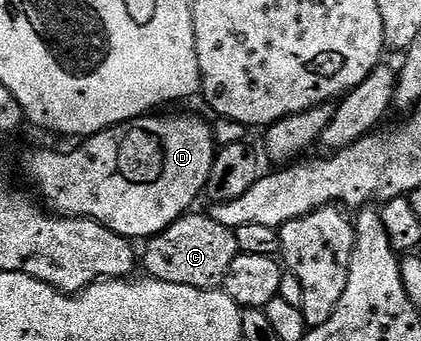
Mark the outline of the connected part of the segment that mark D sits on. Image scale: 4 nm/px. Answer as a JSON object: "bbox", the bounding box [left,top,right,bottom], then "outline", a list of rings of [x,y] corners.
{"bbox":[29,116,219,240],"outline":[[[146,116],[143,118],[132,118],[129,122],[120,122],[118,126],[113,126],[110,130],[104,130],[93,135],[92,138],[84,139],[74,150],[69,150],[66,154],[60,154],[57,150],[37,150],[29,158],[29,178],[33,181],[35,189],[41,193],[40,201],[52,213],[70,218],[90,218],[96,222],[102,222],[111,232],[130,240],[148,240],[155,237],[159,232],[163,232],[175,220],[179,220],[183,215],[190,213],[194,209],[193,201],[197,197],[205,194],[207,176],[211,176],[211,164],[213,157],[217,155],[219,149],[213,141],[213,127],[201,118],[153,118],[157,116]]]}

